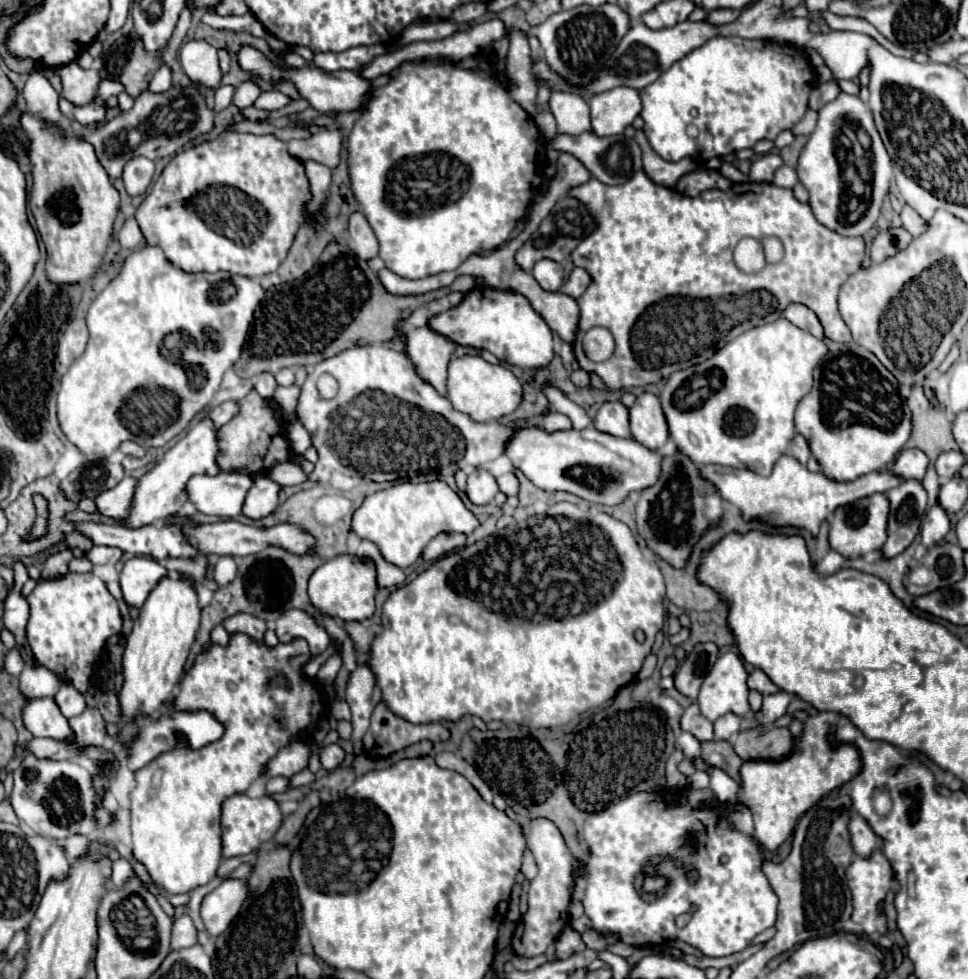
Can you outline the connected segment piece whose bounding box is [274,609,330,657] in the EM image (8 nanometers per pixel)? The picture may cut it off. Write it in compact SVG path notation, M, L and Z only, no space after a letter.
M288 609L286 613L282 613L282 617L278 617L274 629L276 629L278 639L284 643L288 643L296 637L306 639L310 645L312 657L322 653L330 643L330 635L326 633L326 629L320 627L316 623L316 619L302 609Z

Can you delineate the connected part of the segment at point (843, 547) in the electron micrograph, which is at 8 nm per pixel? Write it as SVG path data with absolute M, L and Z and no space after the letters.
M882 493L862 497L850 505L842 505L834 511L834 519L830 523L830 535L828 535L830 547L846 559L878 551L886 541L886 521L888 521L888 499Z

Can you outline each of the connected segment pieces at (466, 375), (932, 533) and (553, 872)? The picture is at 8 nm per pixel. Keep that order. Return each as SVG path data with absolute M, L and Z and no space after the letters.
M464 355L448 365L448 401L476 423L486 423L510 415L522 401L522 385L514 373L502 365L492 365L482 357Z
M934 505L922 521L922 545L926 549L934 547L946 537L948 531L950 531L950 521L948 521L946 511L940 505Z
M532 819L528 833L528 849L532 851L538 875L530 883L528 891L528 911L518 923L518 931L512 939L512 947L520 957L536 957L546 951L546 947L558 937L558 933L570 923L570 895L574 883L574 863L572 853L568 851L562 833L548 819Z

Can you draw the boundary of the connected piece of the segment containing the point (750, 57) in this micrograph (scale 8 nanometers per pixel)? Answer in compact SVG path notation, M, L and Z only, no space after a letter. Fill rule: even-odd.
M714 37L702 47L688 53L684 59L676 61L652 85L640 91L640 117L644 119L644 133L652 149L666 161L692 157L700 163L706 163L706 159L712 157L750 149L760 139L774 141L780 131L796 125L804 117L804 111L808 107L810 81L816 83L814 69L810 69L804 53L798 49L790 49L790 45L774 45L766 39L752 41L742 37ZM690 123L696 123L698 127L696 139L686 135L686 127Z

